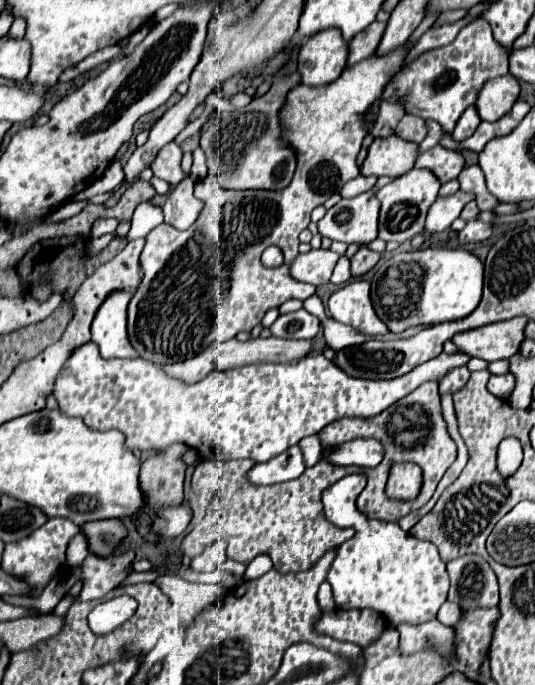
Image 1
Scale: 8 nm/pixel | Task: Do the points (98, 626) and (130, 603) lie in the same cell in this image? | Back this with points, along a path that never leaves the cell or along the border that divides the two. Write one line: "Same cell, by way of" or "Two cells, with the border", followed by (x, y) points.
Same cell, by way of (114, 618)

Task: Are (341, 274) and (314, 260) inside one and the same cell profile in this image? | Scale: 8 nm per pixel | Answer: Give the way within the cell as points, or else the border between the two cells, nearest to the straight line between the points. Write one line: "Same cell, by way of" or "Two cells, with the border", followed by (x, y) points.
Two cells, with the border (329, 283), (330, 278), (332, 277), (332, 274), (334, 272), (334, 268), (336, 267), (337, 261), (339, 260), (339, 256)

